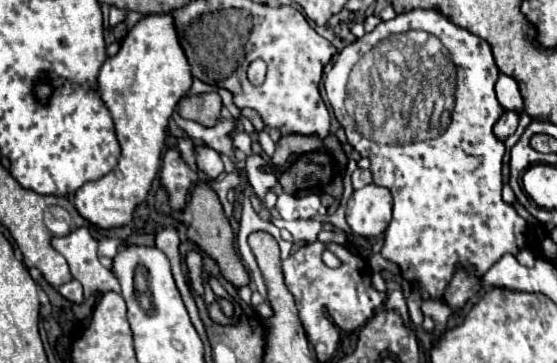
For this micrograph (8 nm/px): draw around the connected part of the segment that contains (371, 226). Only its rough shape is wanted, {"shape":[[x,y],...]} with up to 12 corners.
{"shape":[[368,184],[348,200],[354,234],[380,236],[392,216],[386,188]]}

